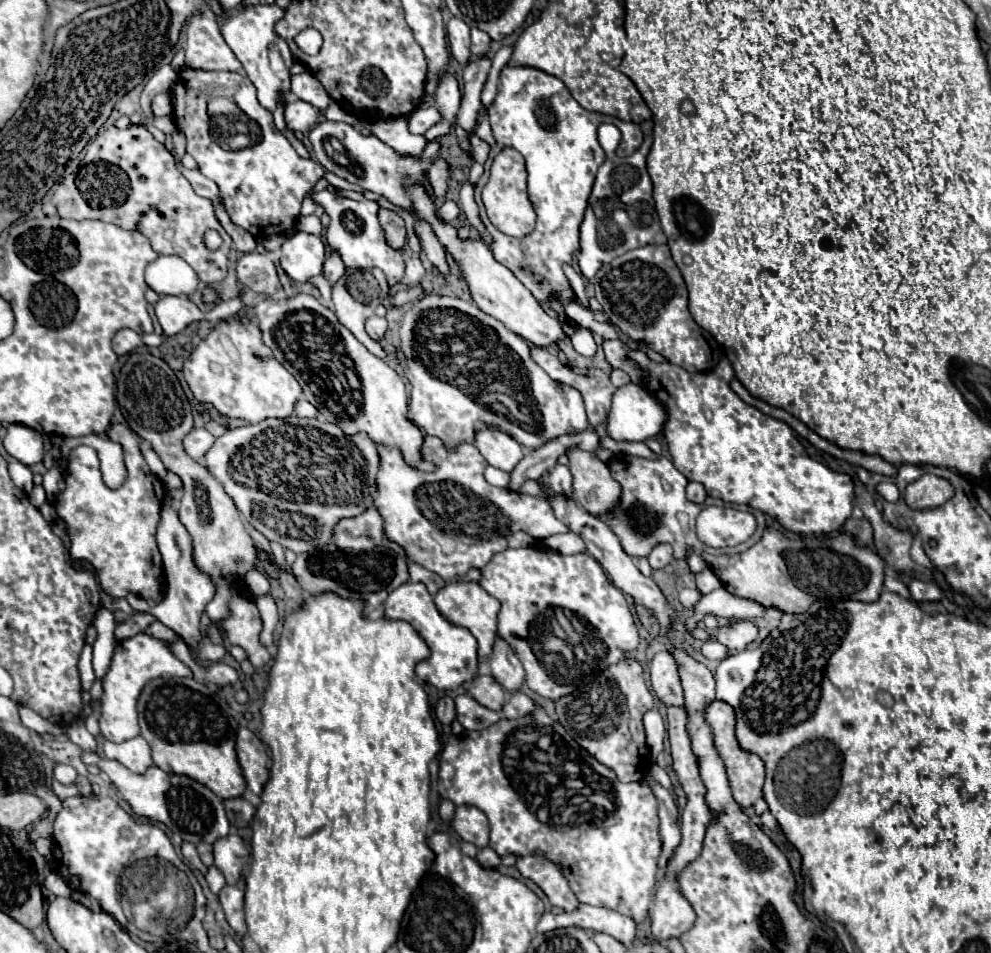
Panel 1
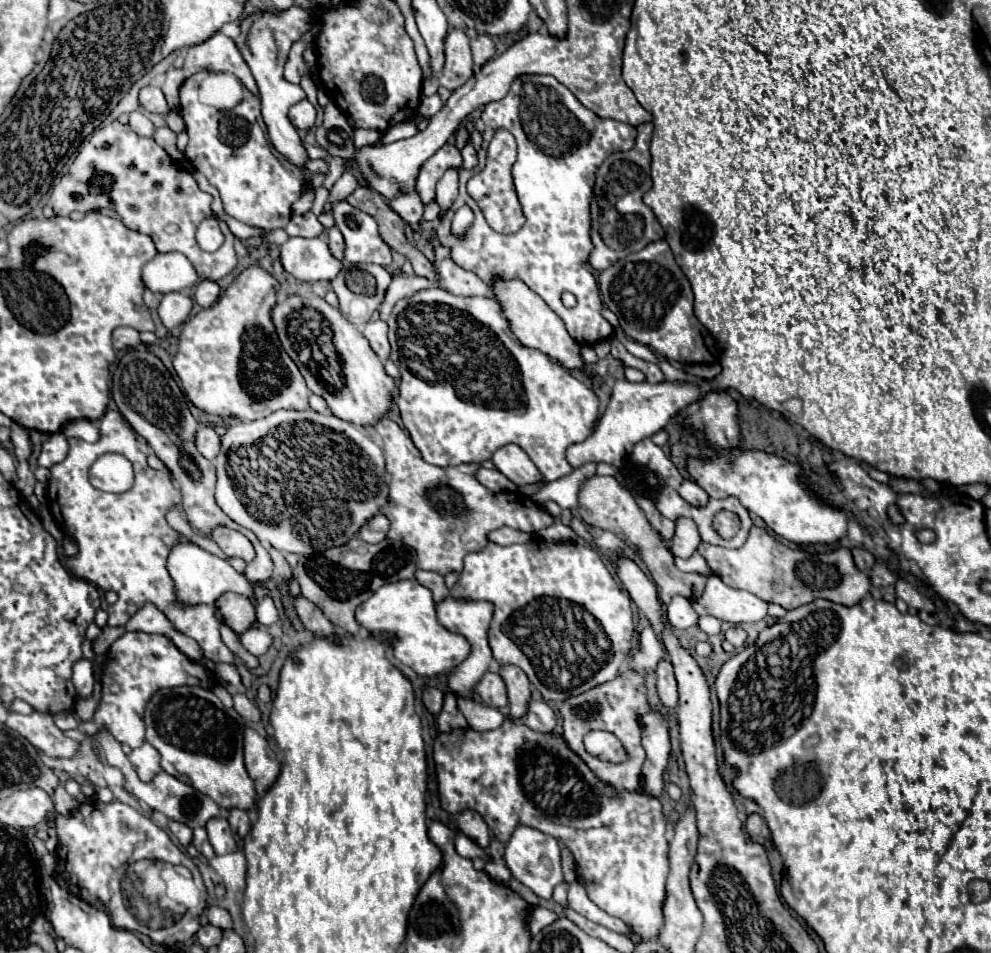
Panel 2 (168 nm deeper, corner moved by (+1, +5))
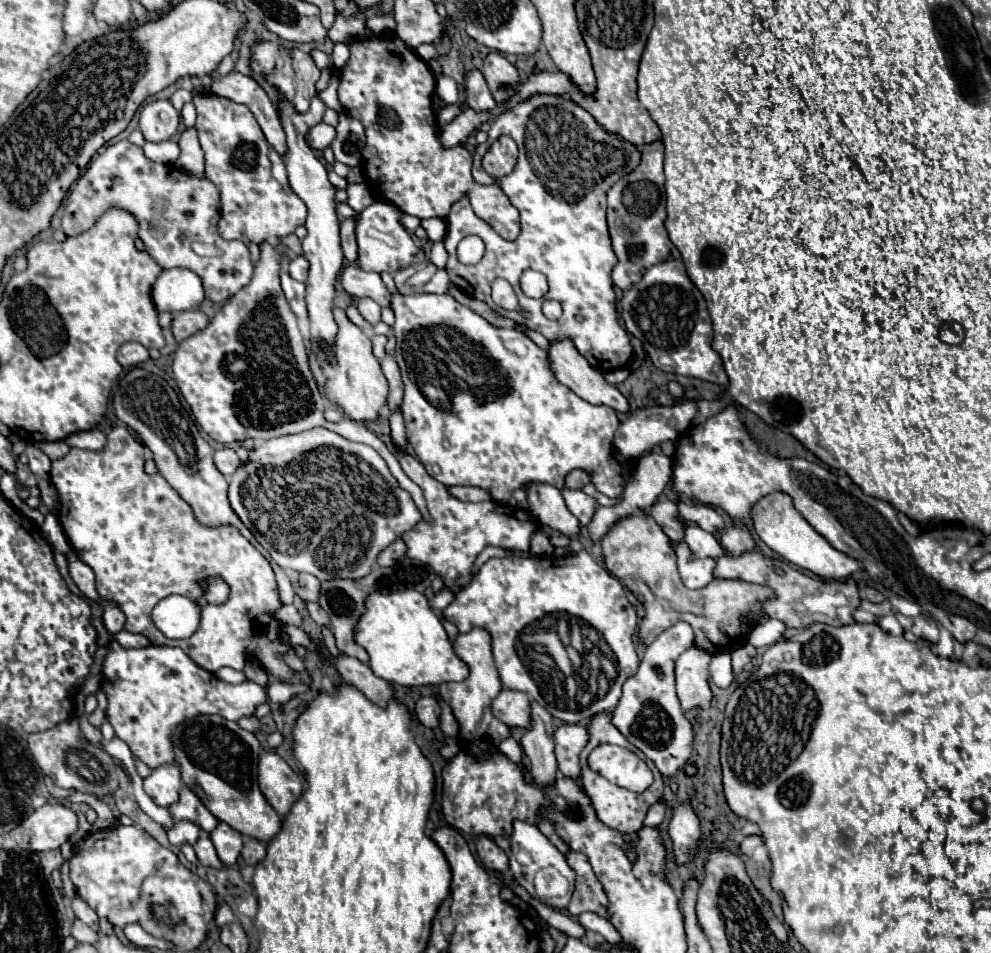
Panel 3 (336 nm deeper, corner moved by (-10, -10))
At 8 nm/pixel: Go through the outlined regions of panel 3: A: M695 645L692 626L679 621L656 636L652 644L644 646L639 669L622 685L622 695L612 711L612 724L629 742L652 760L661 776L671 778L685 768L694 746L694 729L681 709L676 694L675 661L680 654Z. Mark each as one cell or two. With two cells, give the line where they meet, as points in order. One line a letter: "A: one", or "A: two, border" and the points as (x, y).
A: one

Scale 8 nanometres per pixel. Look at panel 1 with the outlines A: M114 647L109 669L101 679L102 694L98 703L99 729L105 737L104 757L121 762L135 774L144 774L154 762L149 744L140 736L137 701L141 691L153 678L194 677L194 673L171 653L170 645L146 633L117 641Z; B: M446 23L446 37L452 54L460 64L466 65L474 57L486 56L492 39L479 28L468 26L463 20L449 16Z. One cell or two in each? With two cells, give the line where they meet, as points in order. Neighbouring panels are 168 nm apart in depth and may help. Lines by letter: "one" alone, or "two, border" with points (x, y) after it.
A: two, border (139, 735), (137, 734), (117, 742), (105, 739)
B: two, border (470, 27), (469, 51), (473, 57)

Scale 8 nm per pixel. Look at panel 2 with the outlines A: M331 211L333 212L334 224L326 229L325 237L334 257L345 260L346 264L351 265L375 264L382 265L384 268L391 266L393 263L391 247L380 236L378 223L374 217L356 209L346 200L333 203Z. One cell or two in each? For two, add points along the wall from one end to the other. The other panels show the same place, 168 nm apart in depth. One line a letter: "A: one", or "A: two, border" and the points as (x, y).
A: two, border (334, 222), (341, 232), (344, 241), (344, 259)

